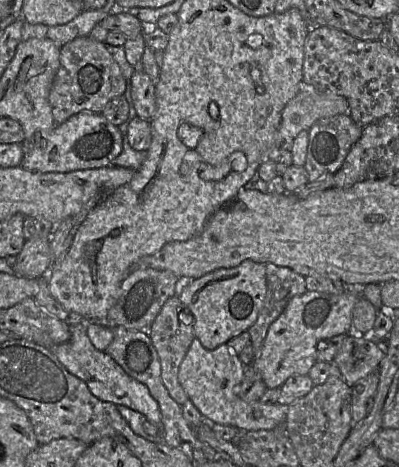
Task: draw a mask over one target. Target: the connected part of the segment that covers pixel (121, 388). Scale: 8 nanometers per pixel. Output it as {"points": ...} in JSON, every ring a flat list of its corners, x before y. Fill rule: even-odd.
{"points":[[80,319,69,321,70,339,50,347,60,363,73,375,83,380,91,393,102,401,123,405,146,416,147,420,159,428,163,434,162,415,157,401,148,387,129,376,115,360,104,351,94,347,86,334,86,324]]}

